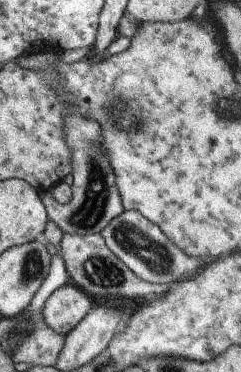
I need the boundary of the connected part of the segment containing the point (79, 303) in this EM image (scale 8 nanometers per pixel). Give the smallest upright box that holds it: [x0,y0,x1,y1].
[41,284,92,336]

